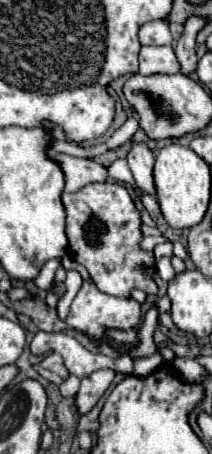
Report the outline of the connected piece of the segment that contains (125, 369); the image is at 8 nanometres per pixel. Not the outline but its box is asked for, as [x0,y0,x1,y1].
[31,331,133,377]

